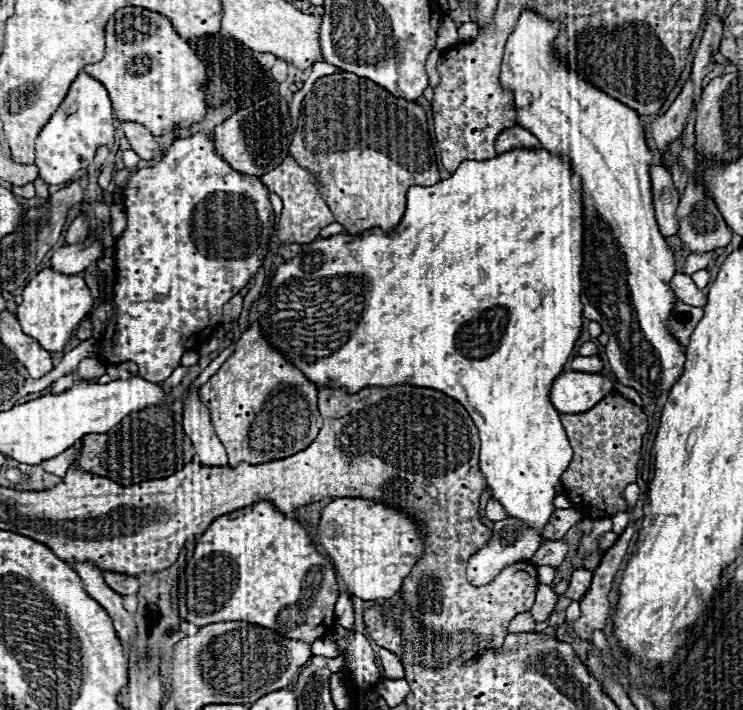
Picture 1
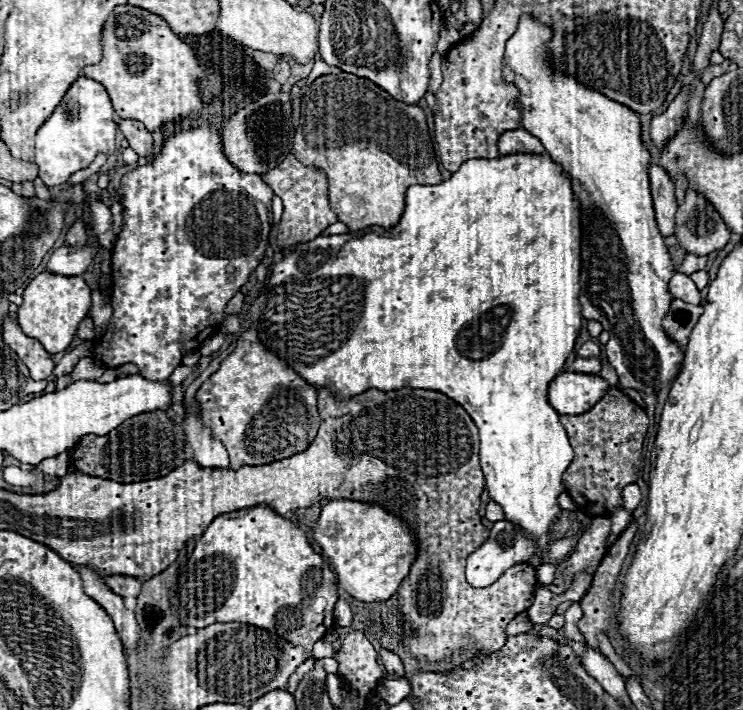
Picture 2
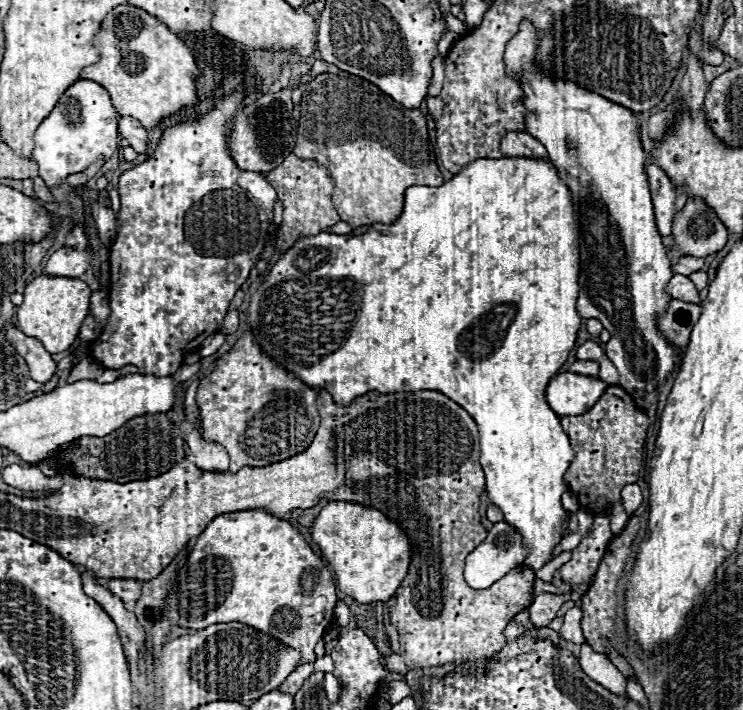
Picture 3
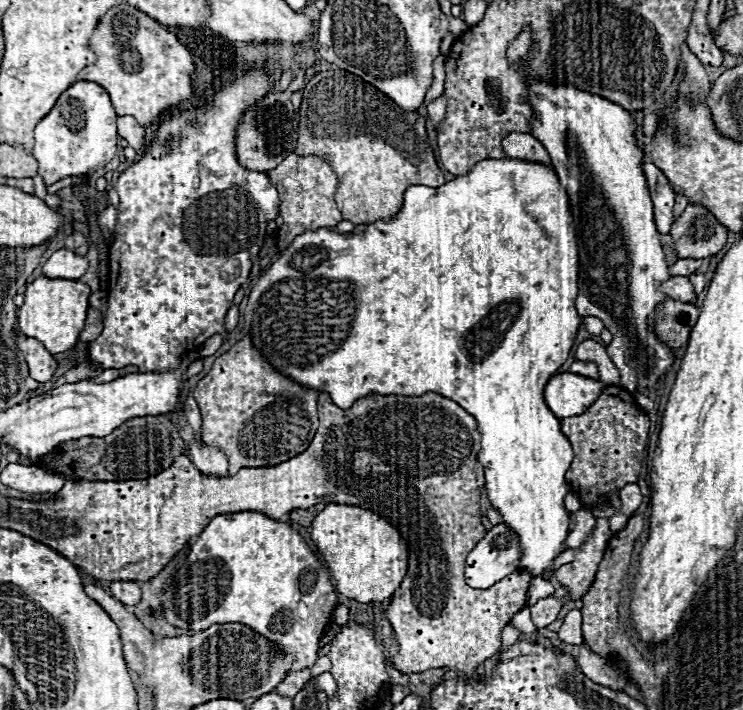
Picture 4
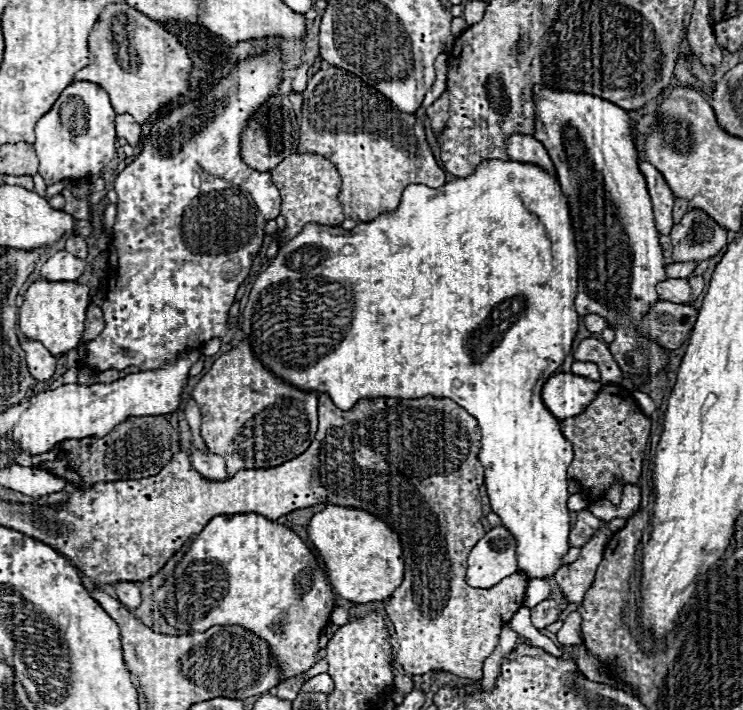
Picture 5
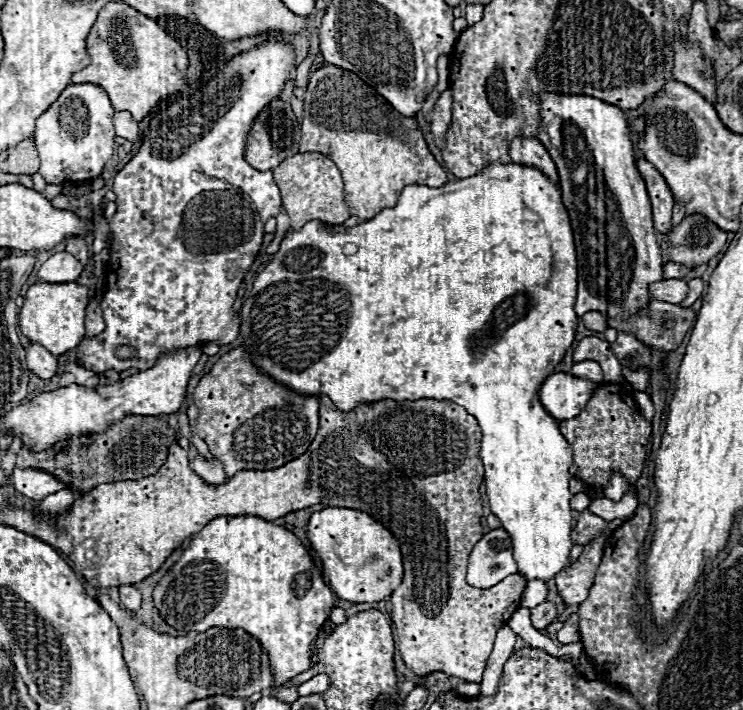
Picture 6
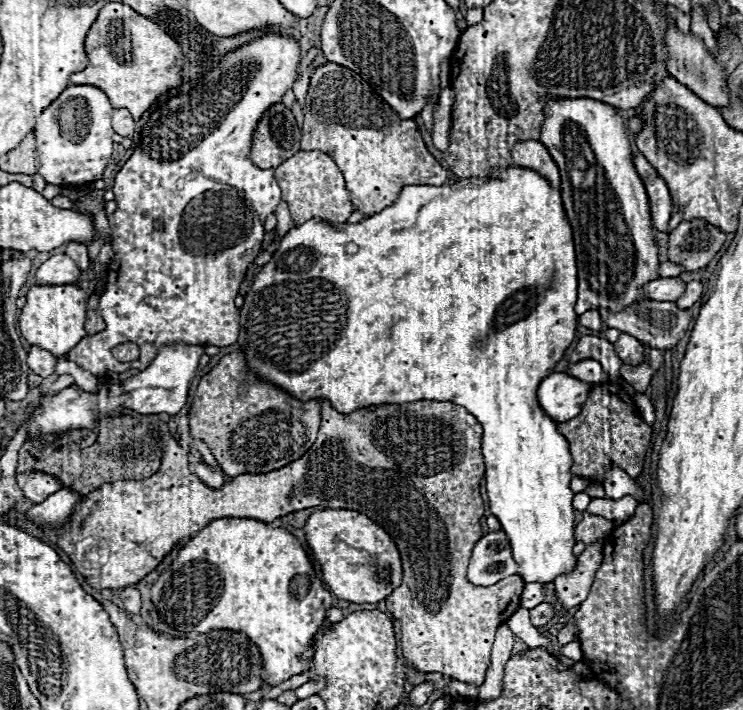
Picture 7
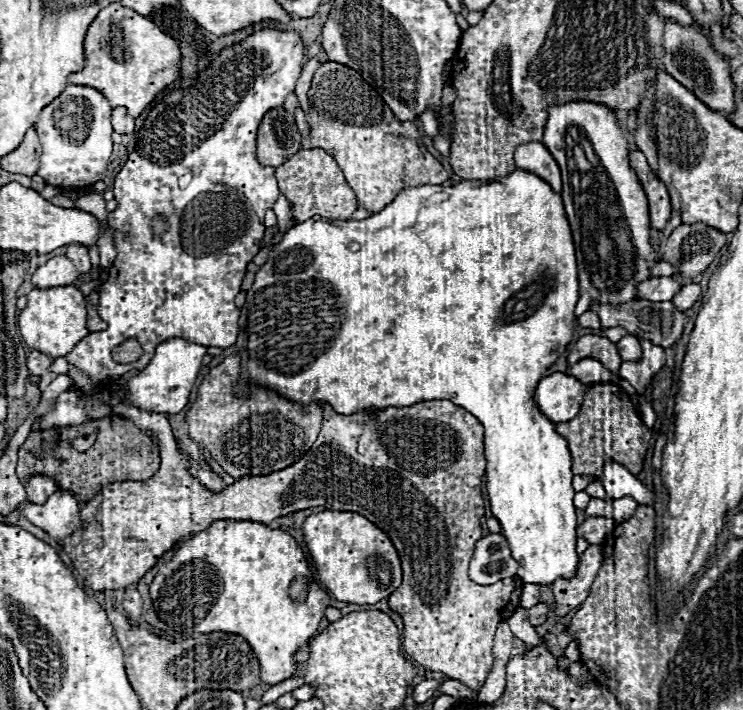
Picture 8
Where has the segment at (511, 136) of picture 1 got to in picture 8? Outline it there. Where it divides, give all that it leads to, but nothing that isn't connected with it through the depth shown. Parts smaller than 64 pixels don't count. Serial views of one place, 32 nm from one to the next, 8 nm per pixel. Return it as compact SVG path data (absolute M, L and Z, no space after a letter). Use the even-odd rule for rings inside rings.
M528 142L528 144L516 146L514 160L520 170L528 170L528 172L540 176L544 182L548 182L552 186L554 192L562 194L560 168L558 168L556 160L552 160L552 154L548 152L548 148L544 148L544 144Z

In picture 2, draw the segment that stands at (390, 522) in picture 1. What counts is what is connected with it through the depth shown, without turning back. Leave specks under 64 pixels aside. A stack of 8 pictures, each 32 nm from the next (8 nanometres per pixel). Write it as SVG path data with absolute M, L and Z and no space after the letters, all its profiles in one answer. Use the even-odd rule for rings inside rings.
M356 500L328 502L314 526L314 542L318 542L326 554L338 576L338 586L360 602L390 600L416 558L414 538L400 518L388 514L380 506Z

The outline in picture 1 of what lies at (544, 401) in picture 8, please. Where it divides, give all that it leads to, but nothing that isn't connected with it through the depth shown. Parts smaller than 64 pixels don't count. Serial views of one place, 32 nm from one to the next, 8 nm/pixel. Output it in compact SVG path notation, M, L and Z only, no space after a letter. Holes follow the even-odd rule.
M562 372L552 382L550 400L560 414L580 414L594 408L612 388L612 382L602 374Z

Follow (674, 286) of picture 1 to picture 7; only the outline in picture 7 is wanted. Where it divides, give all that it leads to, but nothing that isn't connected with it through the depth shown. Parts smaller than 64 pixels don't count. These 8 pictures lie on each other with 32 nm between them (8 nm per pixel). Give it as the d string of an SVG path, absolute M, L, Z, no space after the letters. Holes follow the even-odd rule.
M658 278L642 286L642 292L650 300L660 300L660 302L674 302L682 296L686 284L680 278Z

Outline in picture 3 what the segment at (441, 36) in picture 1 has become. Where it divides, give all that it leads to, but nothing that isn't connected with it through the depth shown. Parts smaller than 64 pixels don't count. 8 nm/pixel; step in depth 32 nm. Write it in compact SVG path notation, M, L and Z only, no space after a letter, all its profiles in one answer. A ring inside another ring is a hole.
M446 32L442 38L440 38L440 42L438 42L438 52L442 54L442 56L446 56L448 52L450 52L450 48L452 48L452 44L458 40L460 36L458 34L454 34L454 32Z

